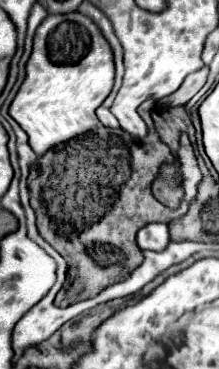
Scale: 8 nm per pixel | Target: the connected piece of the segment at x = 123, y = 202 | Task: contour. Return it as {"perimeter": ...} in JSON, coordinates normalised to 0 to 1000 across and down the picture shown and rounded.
{"perimeter":[[[676,274],[676,371],[658,382],[603,382],[594,393],[594,366],[575,355],[484,350],[457,339],[411,360],[384,360],[347,377],[320,377],[311,388],[237,398],[174,431],[183,469],[128,496],[137,556],[164,572],[164,610],[192,648],[219,653],[311,713],[301,767],[283,772],[247,816],[265,832],[411,810],[447,799],[475,778],[575,756],[658,707],[658,691],[621,664],[621,621],[703,599],[776,604],[785,593],[831,583],[712,545],[685,518],[685,501],[721,474],[731,447],[785,431],[767,393],[731,382],[703,350],[685,295],[694,279]]]}

